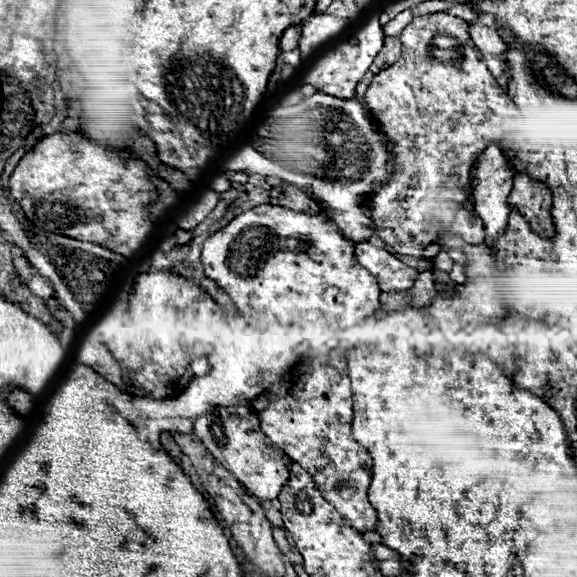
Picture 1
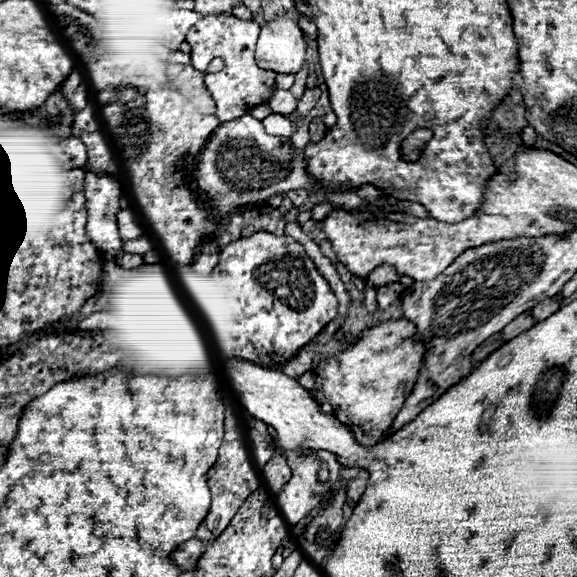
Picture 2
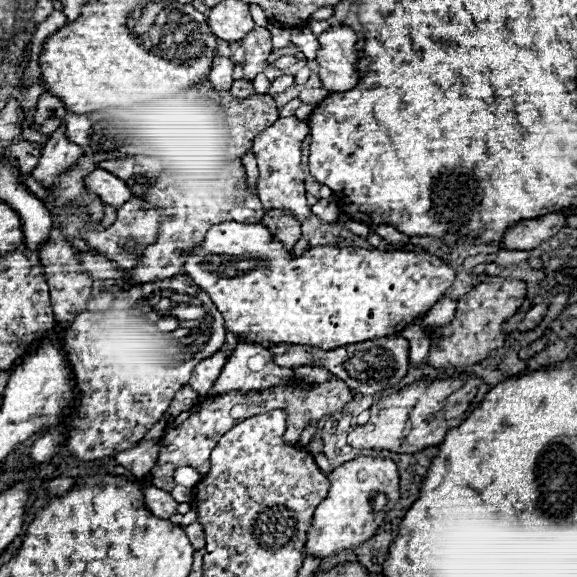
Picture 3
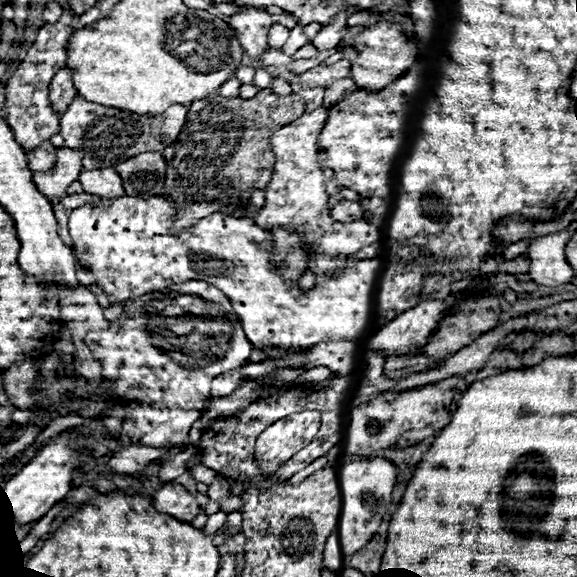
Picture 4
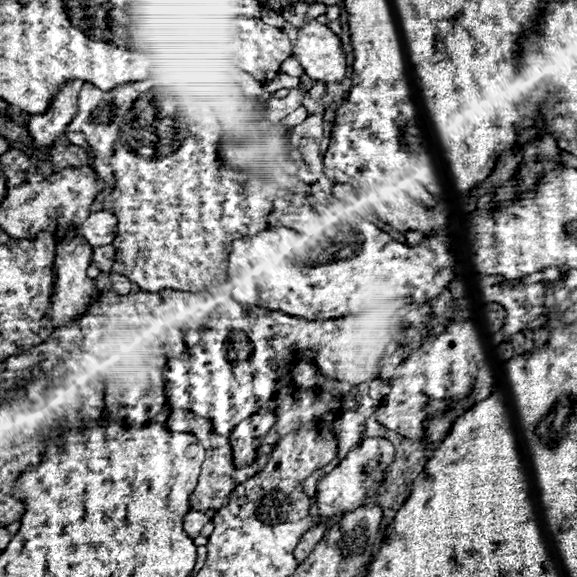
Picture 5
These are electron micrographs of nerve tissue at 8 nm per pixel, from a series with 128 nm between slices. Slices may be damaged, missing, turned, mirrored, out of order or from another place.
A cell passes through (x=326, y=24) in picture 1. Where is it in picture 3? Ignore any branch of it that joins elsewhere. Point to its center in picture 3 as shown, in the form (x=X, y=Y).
(x=337, y=65)

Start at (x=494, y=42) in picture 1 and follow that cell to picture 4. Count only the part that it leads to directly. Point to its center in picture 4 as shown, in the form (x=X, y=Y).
(x=68, y=170)

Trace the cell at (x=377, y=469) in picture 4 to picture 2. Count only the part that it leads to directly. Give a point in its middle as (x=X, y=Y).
(x=313, y=472)

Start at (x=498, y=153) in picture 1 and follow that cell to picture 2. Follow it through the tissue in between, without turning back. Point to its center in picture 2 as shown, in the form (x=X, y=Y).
(x=103, y=191)

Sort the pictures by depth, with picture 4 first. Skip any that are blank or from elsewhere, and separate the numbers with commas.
4, 3, 5, 2, 1

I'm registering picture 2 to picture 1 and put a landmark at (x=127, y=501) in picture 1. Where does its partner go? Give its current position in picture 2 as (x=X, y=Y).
(x=400, y=531)

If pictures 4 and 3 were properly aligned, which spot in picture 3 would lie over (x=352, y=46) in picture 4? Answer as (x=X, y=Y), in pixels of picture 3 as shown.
(x=323, y=54)

